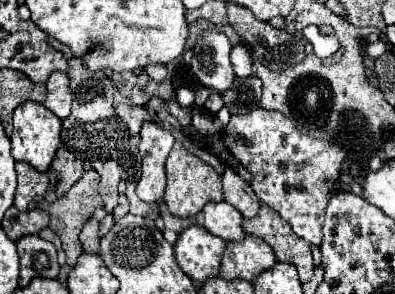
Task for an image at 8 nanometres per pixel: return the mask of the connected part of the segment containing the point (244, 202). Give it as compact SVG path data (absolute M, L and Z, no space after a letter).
M226 168L222 174L222 182L224 182L224 200L228 204L238 208L244 218L252 218L258 214L260 200L256 198L256 194L252 192L250 184L244 178L240 178L232 168Z

